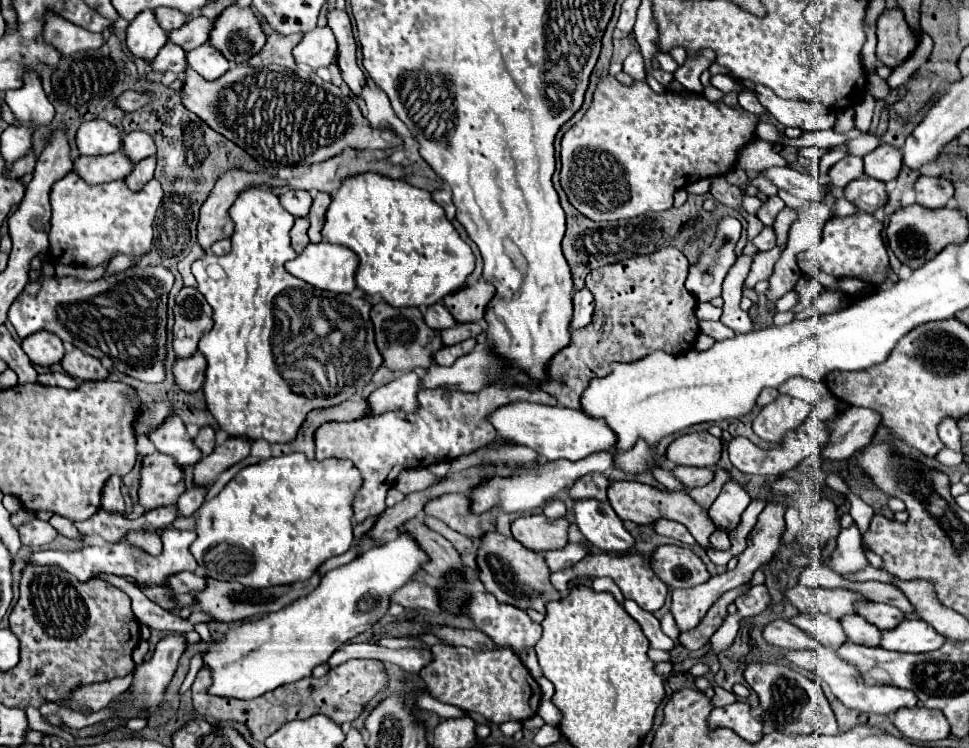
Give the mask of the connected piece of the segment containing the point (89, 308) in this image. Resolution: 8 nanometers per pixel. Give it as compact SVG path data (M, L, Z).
M131 266L117 274L105 274L99 280L83 282L73 276L41 278L41 288L37 294L21 292L7 312L7 320L13 324L19 338L47 330L57 334L63 342L71 342L75 348L103 360L109 358L111 364L141 382L163 382L165 380L165 358L167 358L167 296L173 286L173 274L165 266Z

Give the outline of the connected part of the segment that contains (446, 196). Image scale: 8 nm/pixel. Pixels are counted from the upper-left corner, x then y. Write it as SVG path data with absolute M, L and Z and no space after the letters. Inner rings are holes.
M447 188L447 190L437 190L437 192L433 192L433 200L435 200L439 206L443 206L445 214L447 214L447 220L451 222L451 220L455 218L455 206L453 206L453 202L451 202L451 190Z

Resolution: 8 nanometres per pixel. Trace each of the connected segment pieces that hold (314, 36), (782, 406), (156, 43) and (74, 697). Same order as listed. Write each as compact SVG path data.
M329 26L315 28L303 36L303 40L293 48L293 58L297 64L307 64L313 70L329 66L337 58L337 42Z
M781 394L771 404L763 406L753 420L755 434L767 442L779 442L787 430L803 424L803 420L809 418L809 412L811 406L807 402Z
M143 10L127 28L127 48L133 56L153 60L167 42L167 32L159 26L153 10Z
M134 670L124 678L116 678L76 688L73 690L68 704L76 711L81 711L83 708L88 708L93 712L99 711L107 707L109 703L129 688L133 673Z

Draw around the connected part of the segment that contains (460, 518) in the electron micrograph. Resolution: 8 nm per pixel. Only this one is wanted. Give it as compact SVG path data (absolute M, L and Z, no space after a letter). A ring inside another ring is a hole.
M469 494L441 496L439 500L433 500L431 504L427 504L425 514L443 520L449 528L461 532L473 542L479 542L481 536L485 536L489 530L491 532L495 530L495 514L491 510L483 514L473 514ZM489 520L491 520L491 526L489 526Z

